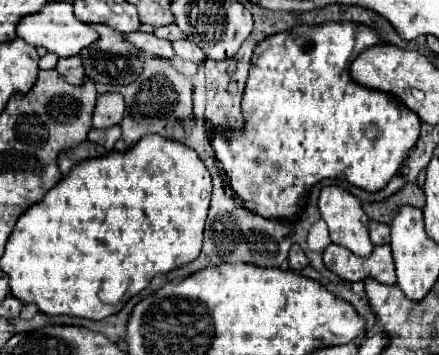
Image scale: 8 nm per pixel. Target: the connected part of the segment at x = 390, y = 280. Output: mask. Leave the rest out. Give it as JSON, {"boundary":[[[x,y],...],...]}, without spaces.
{"boundary":[[[330,243],[324,249],[324,265],[346,281],[364,281],[366,277],[372,277],[384,285],[396,283],[390,245],[376,245],[370,257],[358,257],[342,245]]]}

